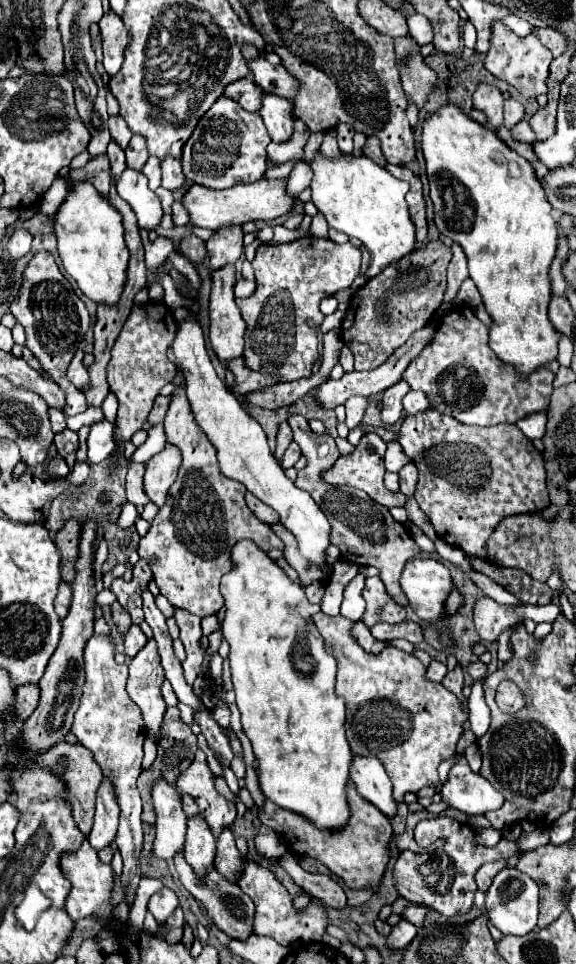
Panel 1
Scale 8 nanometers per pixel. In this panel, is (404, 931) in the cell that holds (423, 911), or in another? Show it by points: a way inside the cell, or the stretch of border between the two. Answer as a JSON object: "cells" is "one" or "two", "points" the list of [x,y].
{"cells":"two","points":[[404,919],[411,922],[411,924],[415,924],[415,926],[418,926],[419,928]]}

